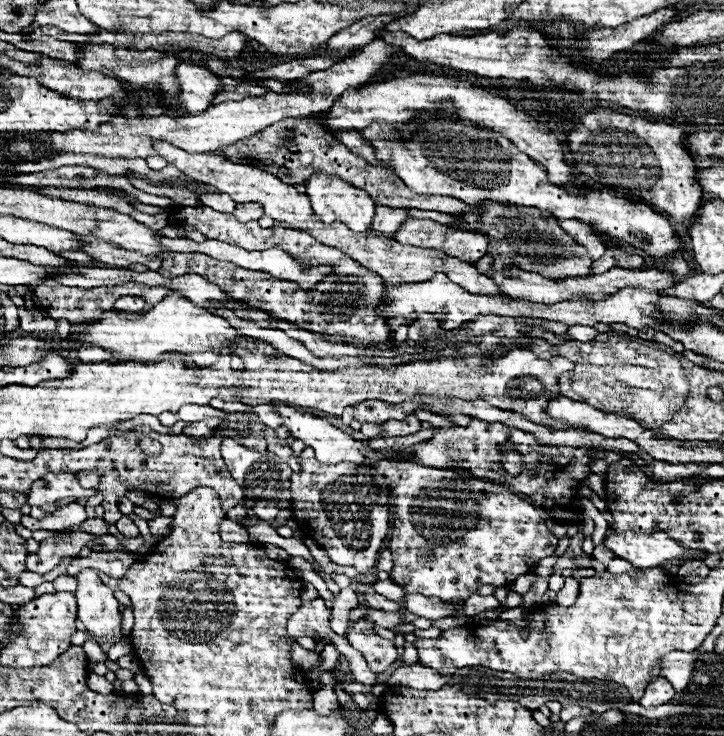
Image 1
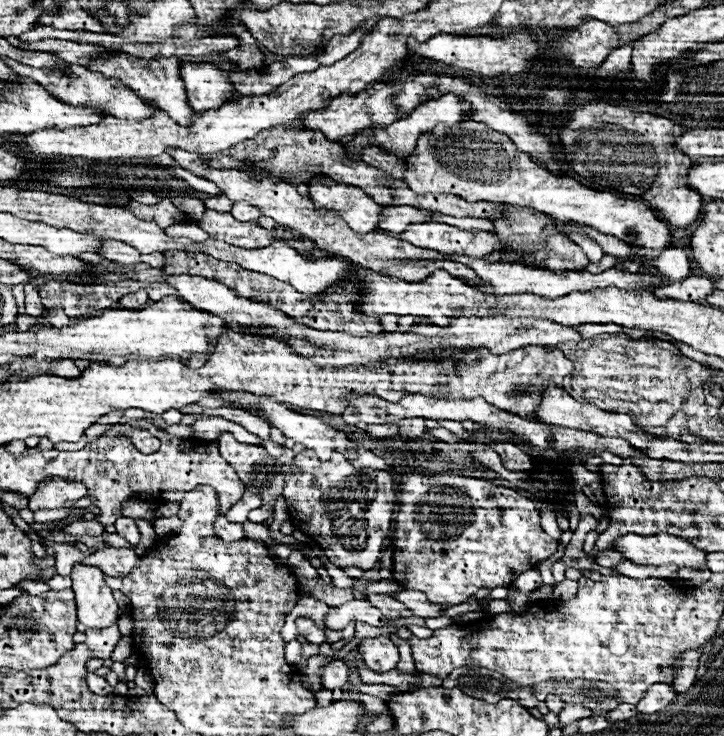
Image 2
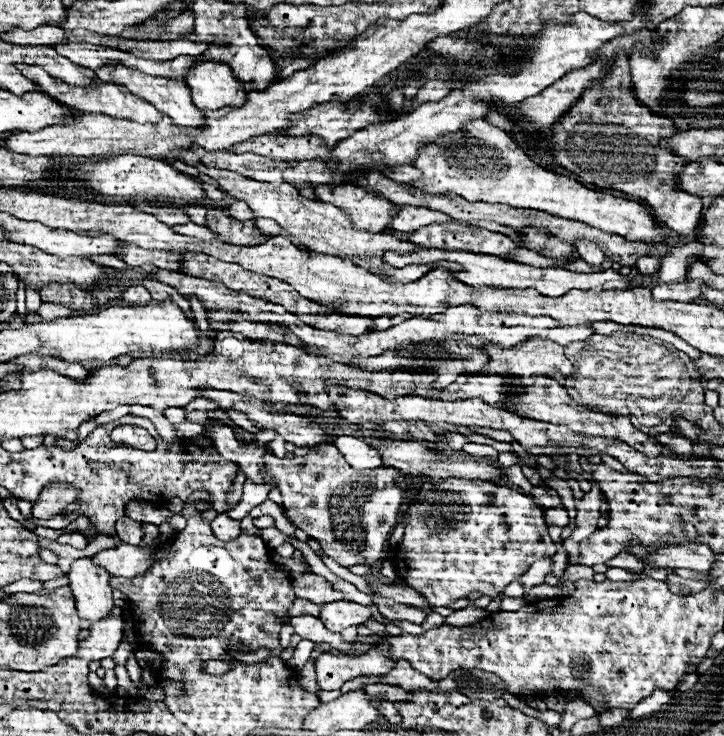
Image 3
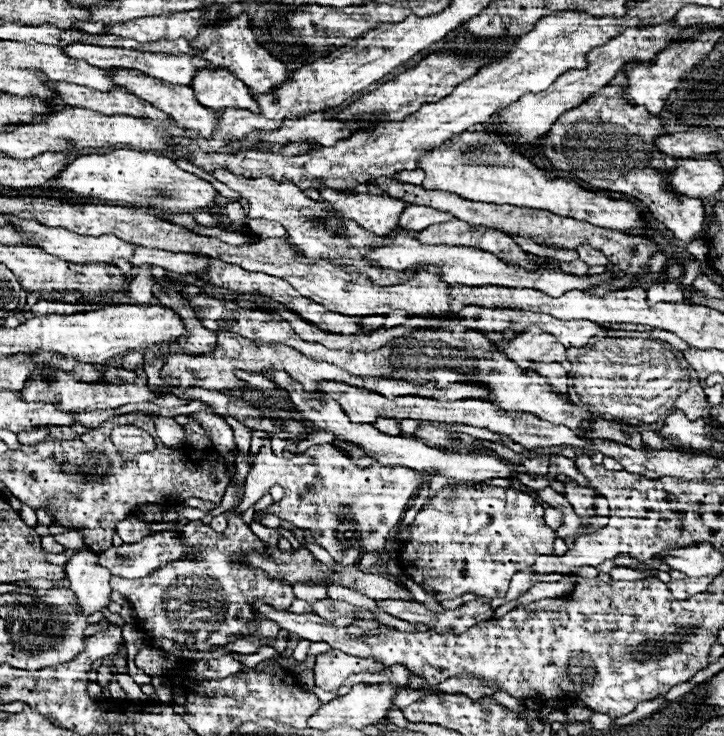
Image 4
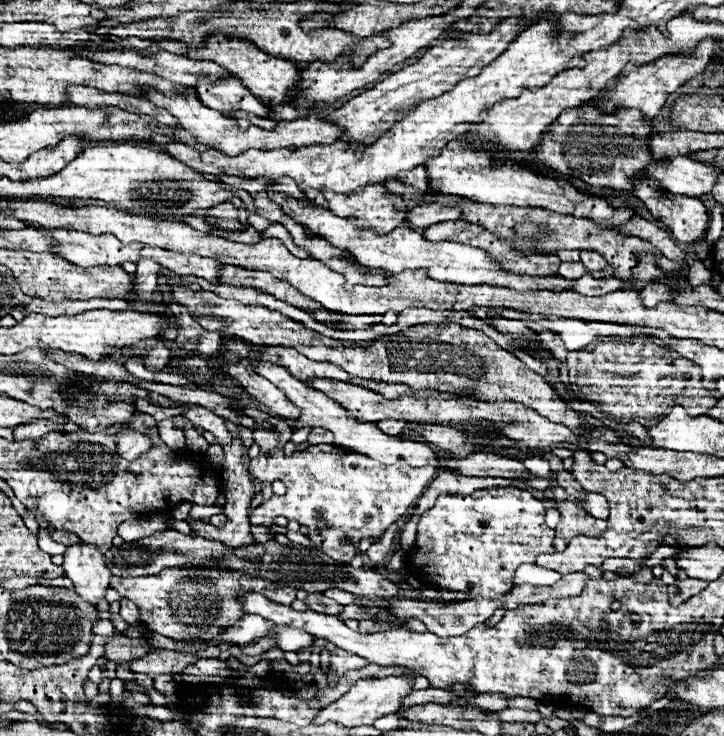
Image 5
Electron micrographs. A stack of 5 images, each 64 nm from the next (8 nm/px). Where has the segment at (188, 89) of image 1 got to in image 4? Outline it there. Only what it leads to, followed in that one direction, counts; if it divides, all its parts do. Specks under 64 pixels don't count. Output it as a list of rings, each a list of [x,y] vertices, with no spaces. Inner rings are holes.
[[[200,68],[192,78],[192,90],[196,100],[210,110],[224,108],[248,108],[258,110],[250,90],[226,68]]]

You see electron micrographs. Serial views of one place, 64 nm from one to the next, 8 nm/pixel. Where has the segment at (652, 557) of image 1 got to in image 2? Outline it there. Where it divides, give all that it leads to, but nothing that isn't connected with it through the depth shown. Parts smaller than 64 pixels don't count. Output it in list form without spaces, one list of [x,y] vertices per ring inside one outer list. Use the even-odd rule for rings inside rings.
[[[626,534],[614,540],[614,548],[630,562],[638,566],[660,566],[664,562],[674,562],[678,566],[704,566],[706,552],[692,548],[686,540],[680,540],[670,534],[656,534],[656,536],[640,536],[640,534]]]

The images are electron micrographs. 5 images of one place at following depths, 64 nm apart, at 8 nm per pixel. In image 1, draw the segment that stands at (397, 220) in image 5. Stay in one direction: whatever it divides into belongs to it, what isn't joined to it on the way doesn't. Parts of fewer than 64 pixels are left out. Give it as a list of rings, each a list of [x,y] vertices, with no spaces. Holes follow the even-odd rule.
[[[322,172],[312,174],[304,184],[306,184],[306,194],[312,200],[312,208],[323,222],[331,224],[336,218],[338,222],[344,222],[354,232],[364,232],[370,228],[370,222],[374,218],[374,202],[370,200],[370,196],[364,190],[352,184],[346,184],[338,176],[328,176]]]

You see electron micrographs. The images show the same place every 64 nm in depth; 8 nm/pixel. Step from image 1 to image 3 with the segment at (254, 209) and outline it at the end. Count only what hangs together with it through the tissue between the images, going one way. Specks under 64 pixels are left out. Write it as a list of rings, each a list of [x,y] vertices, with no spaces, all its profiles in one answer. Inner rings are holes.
[[[232,202],[232,204],[228,206],[228,214],[230,214],[232,218],[236,218],[236,220],[254,220],[254,218],[256,218],[254,212],[252,212],[246,204],[240,204],[240,202]]]

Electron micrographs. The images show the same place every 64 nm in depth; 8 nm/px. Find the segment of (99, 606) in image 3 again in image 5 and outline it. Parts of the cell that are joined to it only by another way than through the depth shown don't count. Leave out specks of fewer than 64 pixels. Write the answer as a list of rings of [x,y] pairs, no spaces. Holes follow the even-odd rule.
[[[84,542],[68,546],[62,568],[84,602],[96,606],[100,600],[104,600],[112,574],[104,566],[104,556],[96,546]]]

